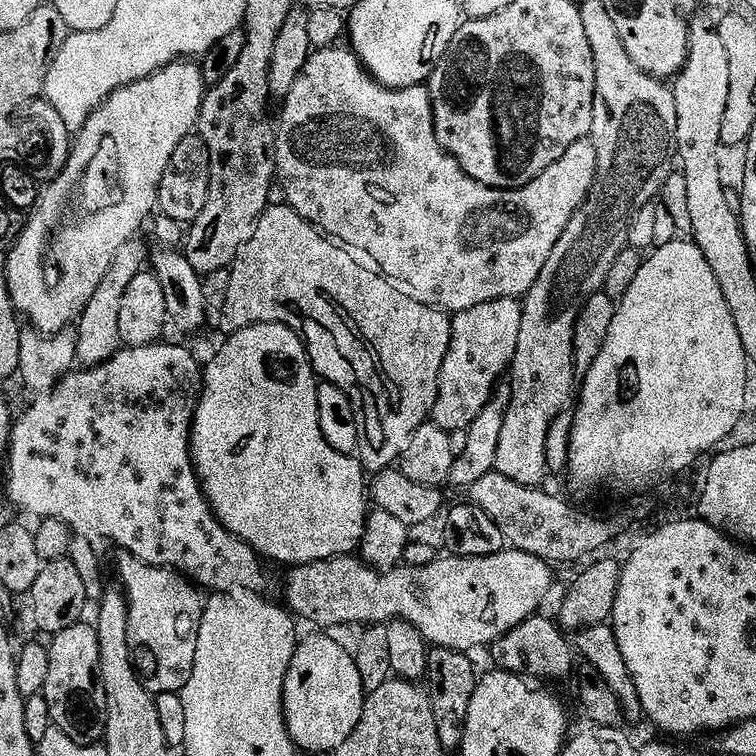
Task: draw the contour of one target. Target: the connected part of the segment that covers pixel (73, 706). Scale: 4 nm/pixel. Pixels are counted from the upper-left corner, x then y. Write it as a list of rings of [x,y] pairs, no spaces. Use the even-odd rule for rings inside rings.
[[[81,622],[70,626],[66,630],[55,633],[51,637],[52,644],[47,645],[49,654],[49,670],[47,671],[47,677],[45,686],[42,691],[42,695],[46,698],[46,706],[50,706],[50,718],[54,727],[58,730],[62,730],[62,734],[66,734],[66,738],[70,738],[74,742],[79,744],[98,744],[104,739],[104,721],[106,720],[106,694],[104,693],[104,687],[100,681],[100,647],[98,646],[98,634],[96,633],[95,627],[91,623]]]

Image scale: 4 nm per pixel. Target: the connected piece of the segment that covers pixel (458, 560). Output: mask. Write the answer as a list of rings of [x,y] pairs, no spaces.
[[[505,550],[489,556],[444,554],[426,566],[397,566],[384,571],[369,567],[355,555],[339,556],[298,564],[287,572],[283,603],[293,617],[309,620],[320,627],[317,629],[332,630],[328,628],[340,628],[343,624],[387,625],[393,620],[404,620],[414,625],[429,645],[471,653],[472,648],[495,644],[514,626],[541,611],[540,603],[552,588],[553,569],[545,560],[534,558],[534,554]]]

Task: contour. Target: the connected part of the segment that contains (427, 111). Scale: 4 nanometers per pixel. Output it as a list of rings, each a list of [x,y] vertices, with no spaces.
[[[344,46],[313,51],[282,104],[288,132],[279,133],[275,141],[274,172],[279,187],[284,187],[288,207],[343,247],[365,252],[384,276],[410,289],[431,308],[452,314],[494,299],[527,296],[538,282],[550,250],[558,246],[562,230],[596,180],[596,151],[591,139],[574,142],[554,166],[525,188],[491,188],[470,178],[436,140],[432,95],[427,87],[387,88]]]

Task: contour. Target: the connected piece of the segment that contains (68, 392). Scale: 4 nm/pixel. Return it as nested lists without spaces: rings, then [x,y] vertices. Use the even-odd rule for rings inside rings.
[[[157,342],[146,348],[121,347],[106,362],[81,367],[73,370],[67,376],[63,376],[56,385],[48,392],[41,392],[35,397],[36,400],[24,413],[15,417],[12,426],[12,442],[8,446],[8,477],[4,484],[8,487],[8,500],[16,508],[29,512],[35,518],[57,519],[64,522],[73,533],[79,536],[97,538],[101,536],[112,544],[117,544],[117,549],[134,554],[147,564],[153,564],[159,568],[171,568],[187,576],[193,584],[201,589],[209,588],[212,594],[227,594],[237,590],[246,592],[263,593],[268,584],[268,576],[264,573],[265,565],[261,557],[256,555],[246,542],[242,542],[234,534],[230,534],[223,526],[219,518],[212,512],[208,500],[204,496],[204,489],[200,487],[200,479],[196,476],[196,468],[192,465],[192,423],[196,417],[196,407],[200,404],[200,397],[204,387],[202,364],[192,357],[188,348],[180,344],[164,344]]]

